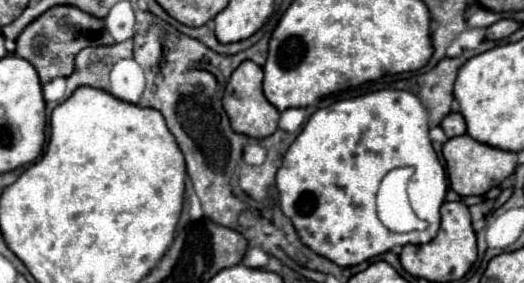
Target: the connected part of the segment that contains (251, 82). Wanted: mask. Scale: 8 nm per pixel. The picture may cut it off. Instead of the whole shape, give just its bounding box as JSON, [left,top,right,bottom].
[222,61,280,139]

